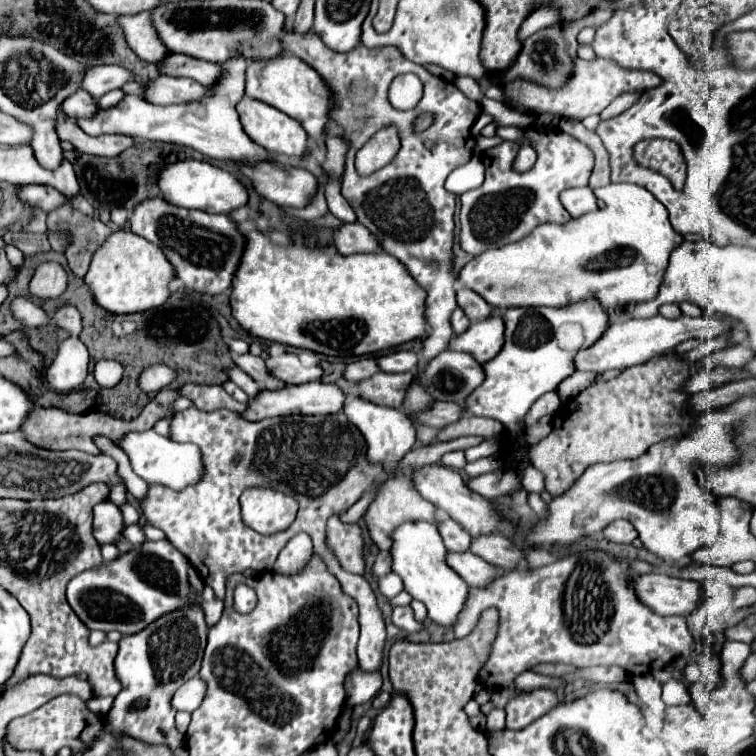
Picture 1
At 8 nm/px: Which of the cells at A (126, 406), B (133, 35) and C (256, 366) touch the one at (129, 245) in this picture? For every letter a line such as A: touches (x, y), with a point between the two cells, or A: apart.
A: touches (115, 313)
B: apart
C: apart

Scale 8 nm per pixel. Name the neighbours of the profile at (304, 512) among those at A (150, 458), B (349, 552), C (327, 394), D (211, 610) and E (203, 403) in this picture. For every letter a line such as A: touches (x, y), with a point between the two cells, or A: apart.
A: touches (201, 462)
B: touches (332, 552)
C: touches (287, 415)
D: touches (214, 592)
E: touches (215, 409)

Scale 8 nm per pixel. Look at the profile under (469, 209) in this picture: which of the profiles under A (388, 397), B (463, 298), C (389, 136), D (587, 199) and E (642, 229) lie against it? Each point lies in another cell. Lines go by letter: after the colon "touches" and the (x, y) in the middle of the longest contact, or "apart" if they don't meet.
A: apart
B: apart
C: apart
D: touches (561, 202)
E: touches (524, 237)

